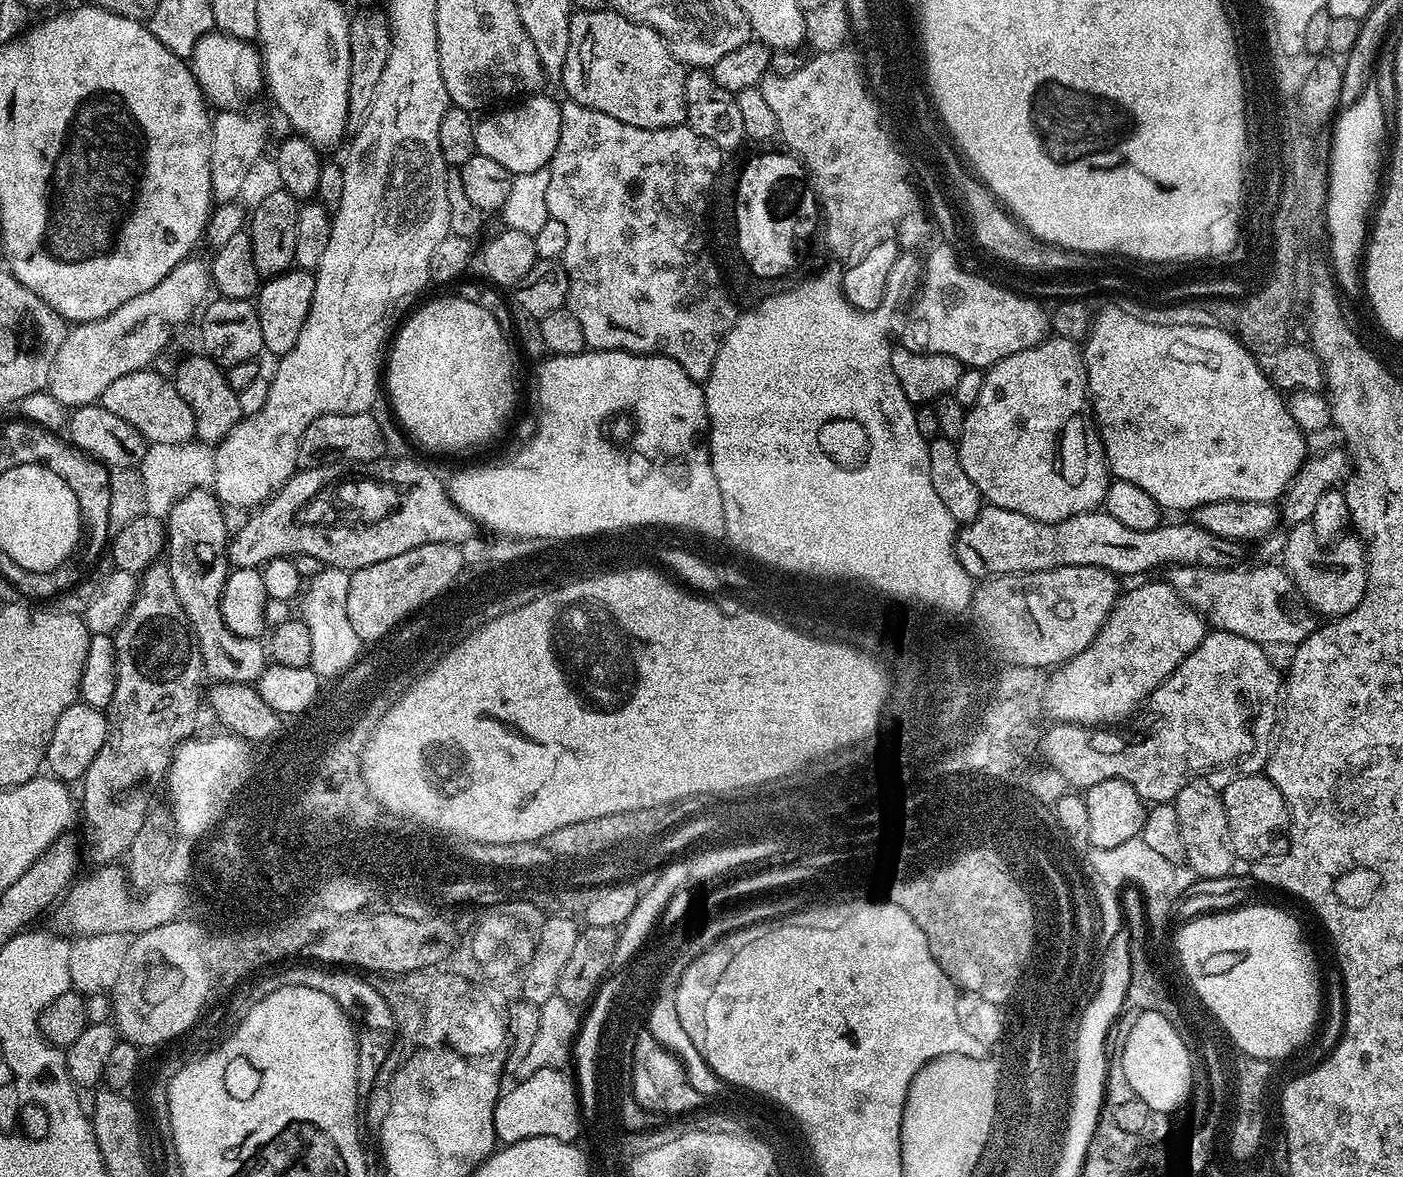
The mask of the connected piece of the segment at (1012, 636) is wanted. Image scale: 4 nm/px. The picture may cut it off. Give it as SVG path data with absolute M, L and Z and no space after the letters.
M1062 566L1041 572L1021 572L1010 576L994 576L975 589L970 613L980 627L979 639L997 656L1010 658L1022 667L1041 670L1065 664L1070 658L1082 654L1102 630L1106 618L1121 595L1121 581L1116 573L1098 566Z

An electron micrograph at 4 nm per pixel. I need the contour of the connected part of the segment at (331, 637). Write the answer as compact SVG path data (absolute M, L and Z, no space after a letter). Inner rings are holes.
M325 567L322 572L307 581L302 592L302 599L304 598L302 619L310 630L310 646L312 647L310 666L317 674L345 673L357 663L359 656L356 655L362 648L362 641L358 638L358 634L354 634L354 626L350 626L350 618L346 618L348 577L349 573L342 569Z

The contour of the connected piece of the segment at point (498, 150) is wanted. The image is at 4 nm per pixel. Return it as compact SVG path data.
M535 93L520 103L505 107L506 110L497 109L498 112L493 111L482 122L479 121L475 130L477 153L501 163L513 175L547 167L561 133L561 103L544 95Z

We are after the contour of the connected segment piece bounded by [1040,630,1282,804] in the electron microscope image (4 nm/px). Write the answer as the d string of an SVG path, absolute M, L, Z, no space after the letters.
M1219 630L1209 631L1196 649L1148 695L1135 717L1136 733L1133 736L1115 736L1112 730L1093 731L1086 724L1056 722L1040 740L1043 763L1073 789L1087 790L1098 782L1125 780L1138 790L1145 802L1152 804L1175 801L1182 786L1235 760L1240 760L1238 772L1241 776L1263 773L1278 732L1278 713L1282 708L1282 672L1272 665L1271 658L1264 652L1267 652L1265 645L1250 642L1250 638Z

